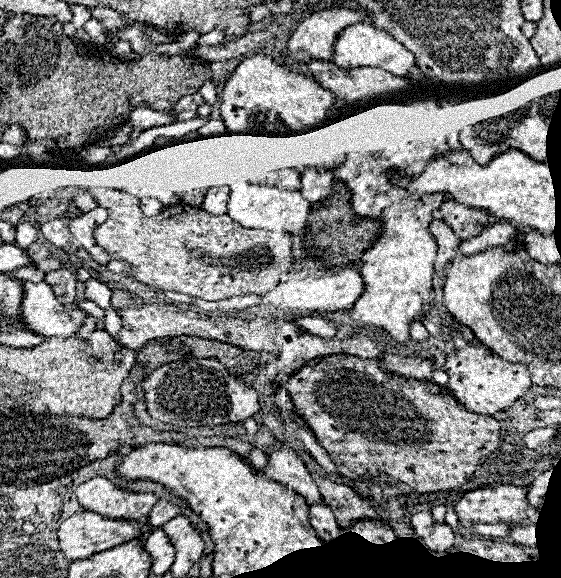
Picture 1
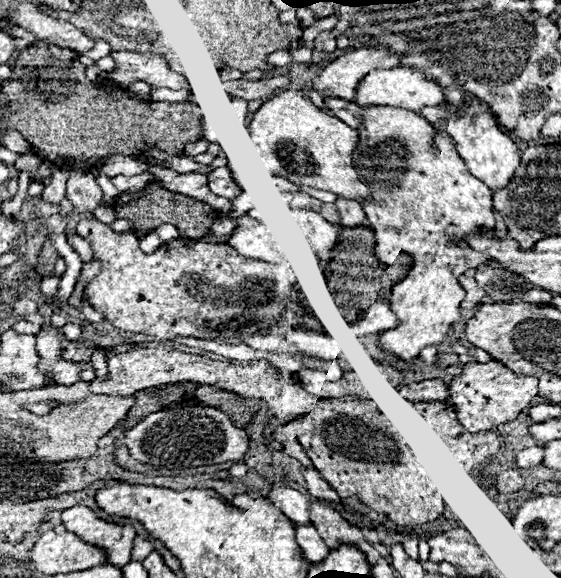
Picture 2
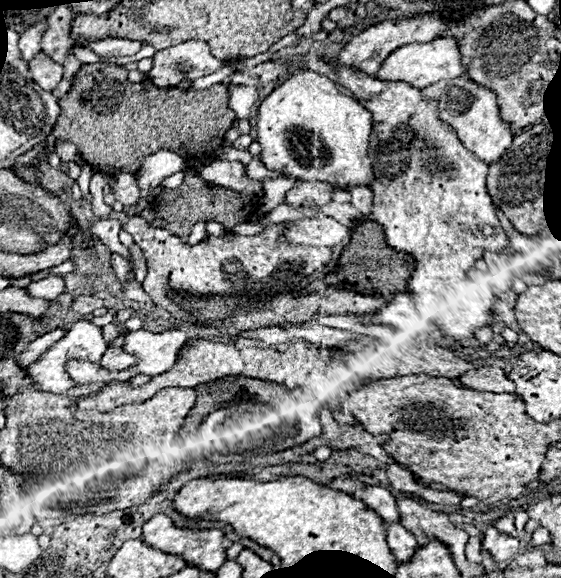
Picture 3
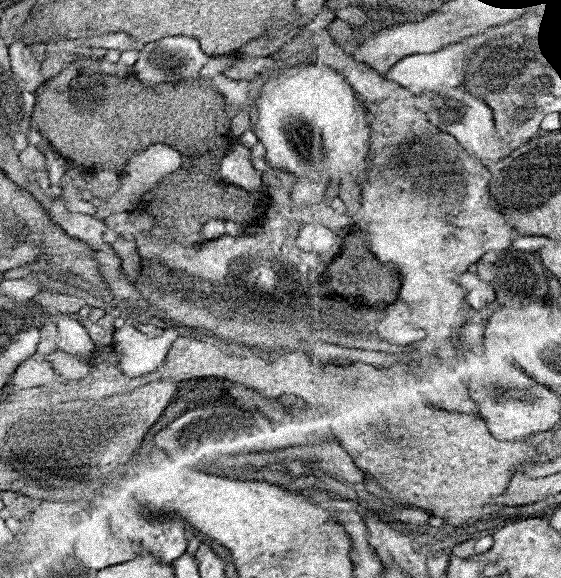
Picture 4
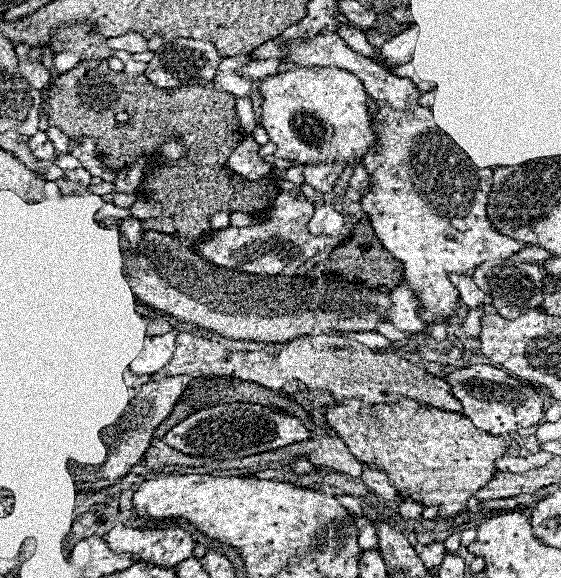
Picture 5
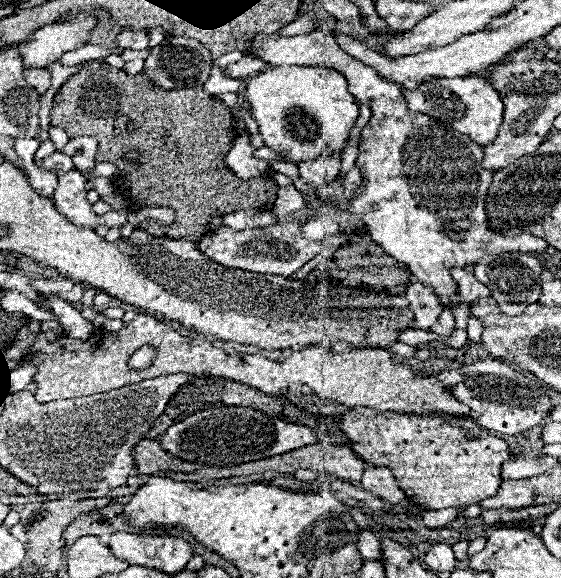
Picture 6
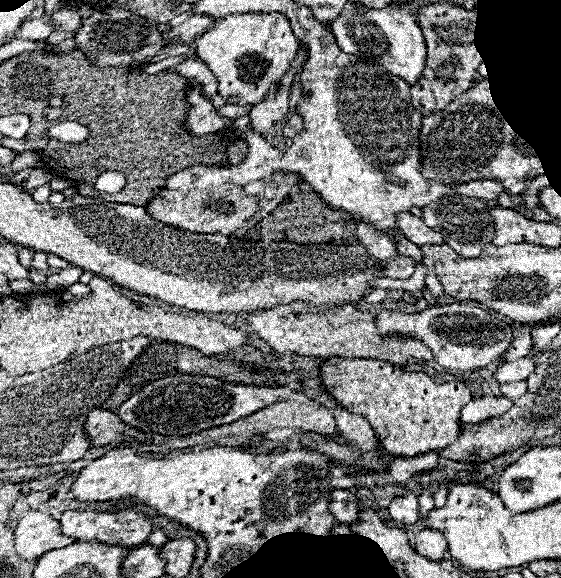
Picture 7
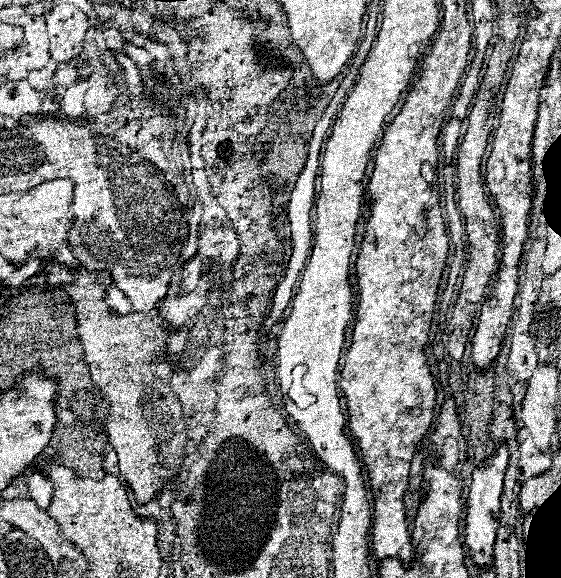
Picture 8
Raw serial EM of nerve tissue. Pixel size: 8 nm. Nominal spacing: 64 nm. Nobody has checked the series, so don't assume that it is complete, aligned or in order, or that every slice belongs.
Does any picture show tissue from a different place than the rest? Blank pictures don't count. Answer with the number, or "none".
8

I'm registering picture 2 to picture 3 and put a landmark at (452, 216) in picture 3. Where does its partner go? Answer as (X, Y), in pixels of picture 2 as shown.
(452, 228)

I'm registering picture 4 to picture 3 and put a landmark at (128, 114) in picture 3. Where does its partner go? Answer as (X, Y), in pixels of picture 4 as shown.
(111, 108)

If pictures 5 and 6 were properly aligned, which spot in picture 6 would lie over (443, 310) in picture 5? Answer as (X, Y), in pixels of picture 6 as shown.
(449, 308)

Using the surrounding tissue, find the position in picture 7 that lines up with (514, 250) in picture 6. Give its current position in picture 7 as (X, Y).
(463, 193)

